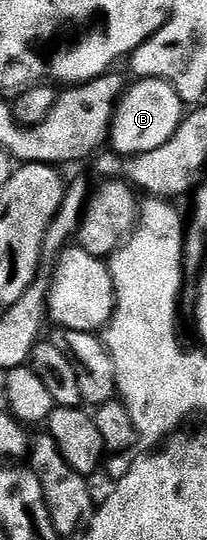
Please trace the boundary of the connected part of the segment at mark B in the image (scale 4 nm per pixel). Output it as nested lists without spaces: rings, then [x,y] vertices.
[[[135,79],[132,84],[124,90],[115,106],[109,132],[110,150],[124,157],[149,153],[149,149],[165,145],[165,141],[177,133],[185,114],[185,105],[181,97],[177,97],[173,85],[160,79]]]

